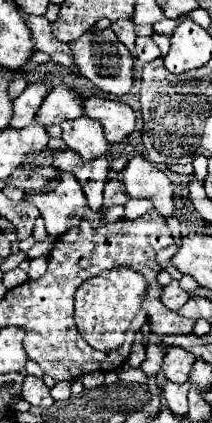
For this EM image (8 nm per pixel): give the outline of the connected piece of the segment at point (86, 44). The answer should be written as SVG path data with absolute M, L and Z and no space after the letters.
M111 28L89 30L83 36L79 36L77 40L73 40L69 46L73 50L73 58L75 58L79 72L85 78L89 78L99 90L103 90L107 94L115 94L115 96L123 96L131 90L133 58L129 54L129 50L119 42L119 38L115 36L115 32Z

